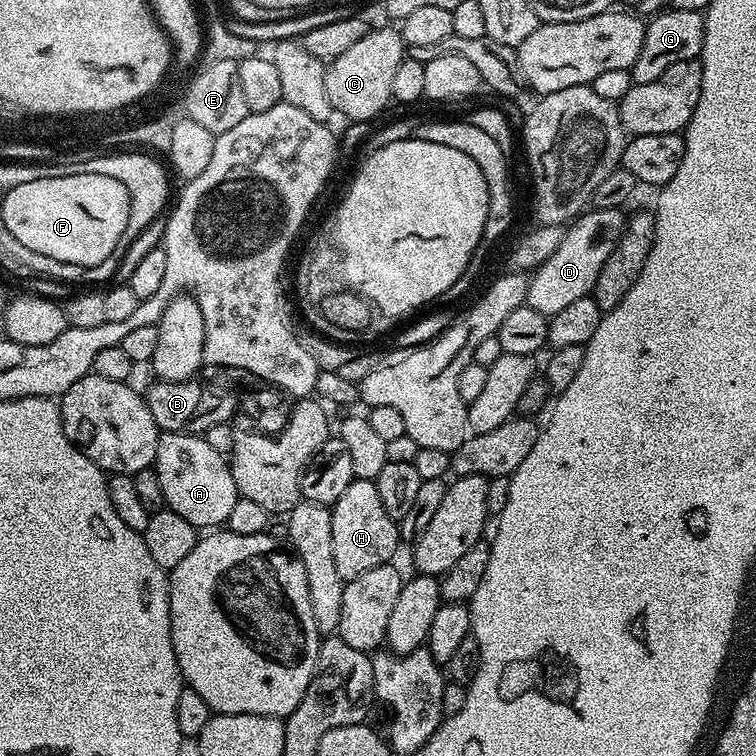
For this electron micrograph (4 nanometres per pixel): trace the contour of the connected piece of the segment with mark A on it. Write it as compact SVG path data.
M161 432L154 467L158 474L158 483L162 485L164 503L171 511L182 514L182 518L186 518L186 522L190 522L197 530L216 530L227 525L230 510L238 499L232 466L229 457L218 454L218 450L210 447L210 442L206 442L203 435L191 432Z

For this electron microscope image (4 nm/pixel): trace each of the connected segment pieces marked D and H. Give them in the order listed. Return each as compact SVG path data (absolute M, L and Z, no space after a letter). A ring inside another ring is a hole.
M619 208L585 210L565 227L565 237L554 254L531 273L528 282L527 303L534 310L551 318L558 310L571 306L577 298L590 296L592 287L606 266L606 258L614 254L614 246L622 238L626 216ZM592 211L592 212L591 212Z
M352 480L342 498L331 505L331 510L334 526L330 535L334 537L334 563L338 566L338 574L346 582L358 578L358 574L366 574L366 570L374 570L374 566L389 563L396 547L401 547L398 521L386 514L374 480Z

